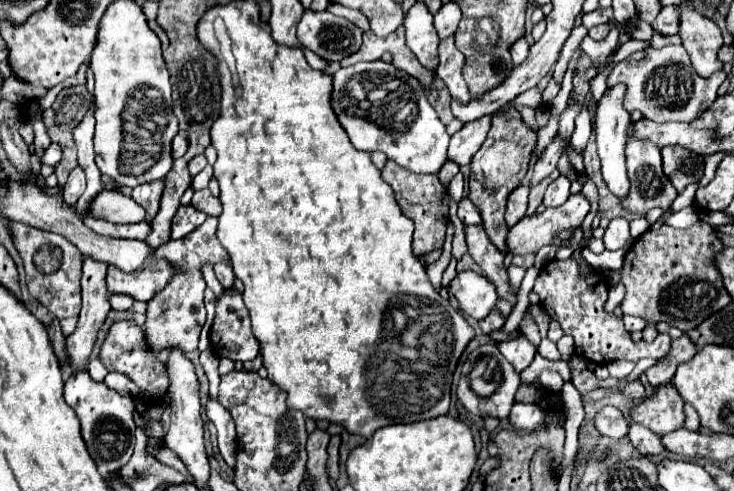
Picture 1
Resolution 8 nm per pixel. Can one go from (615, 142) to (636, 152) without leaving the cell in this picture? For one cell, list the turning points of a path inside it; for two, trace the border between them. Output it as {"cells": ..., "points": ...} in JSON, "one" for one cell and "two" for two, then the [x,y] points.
{"cells":"two","points":[[620,199],[624,198],[629,191],[630,182],[626,169],[625,148],[627,145],[628,131],[630,129]]}

